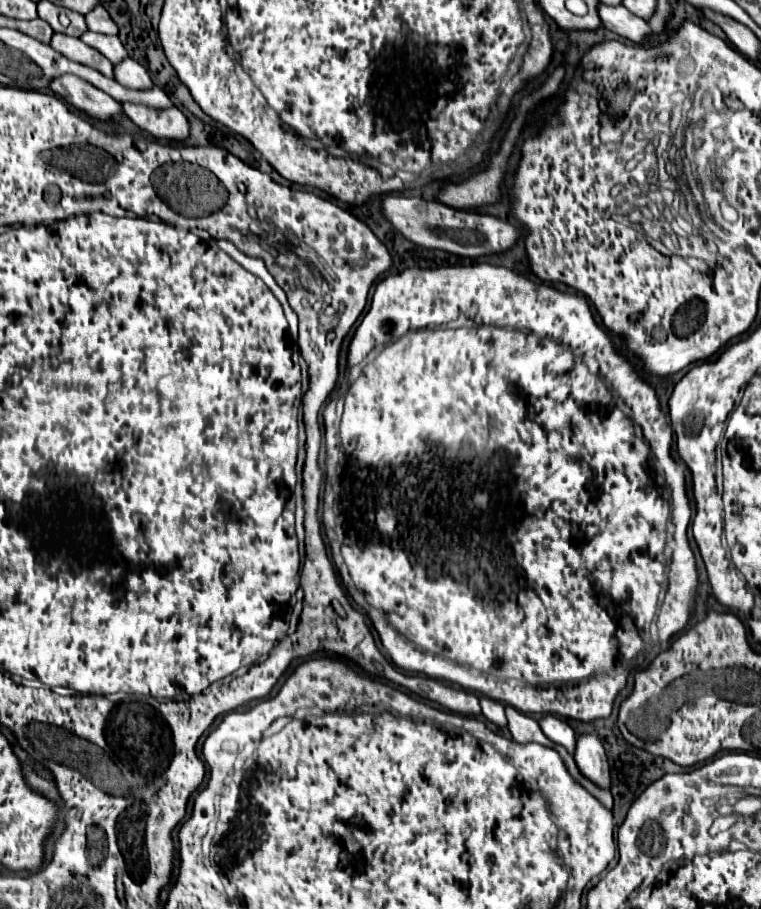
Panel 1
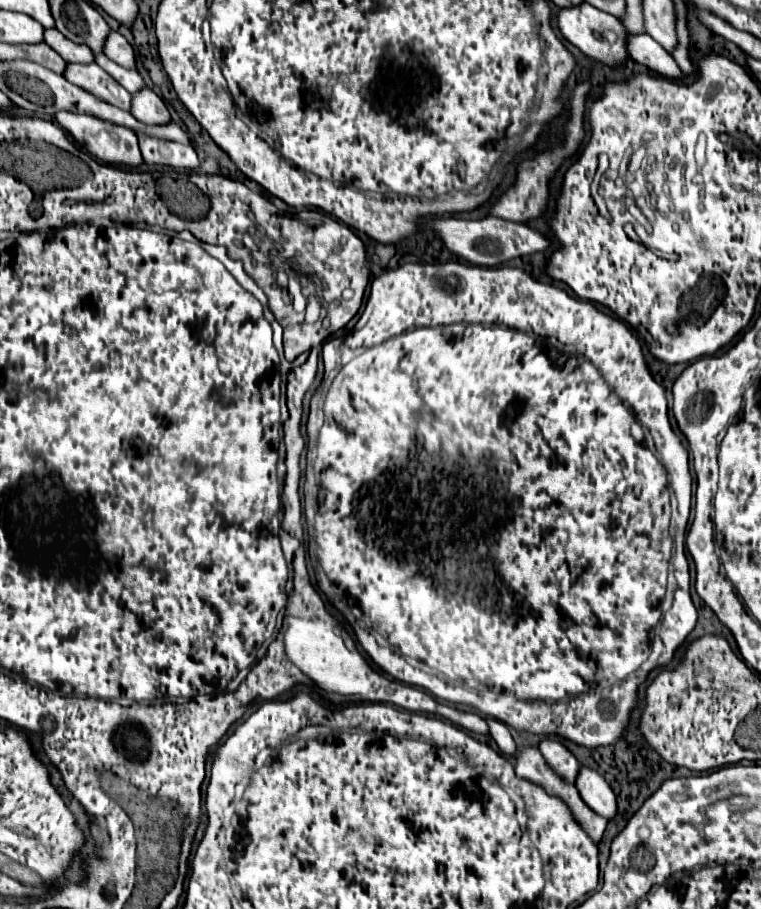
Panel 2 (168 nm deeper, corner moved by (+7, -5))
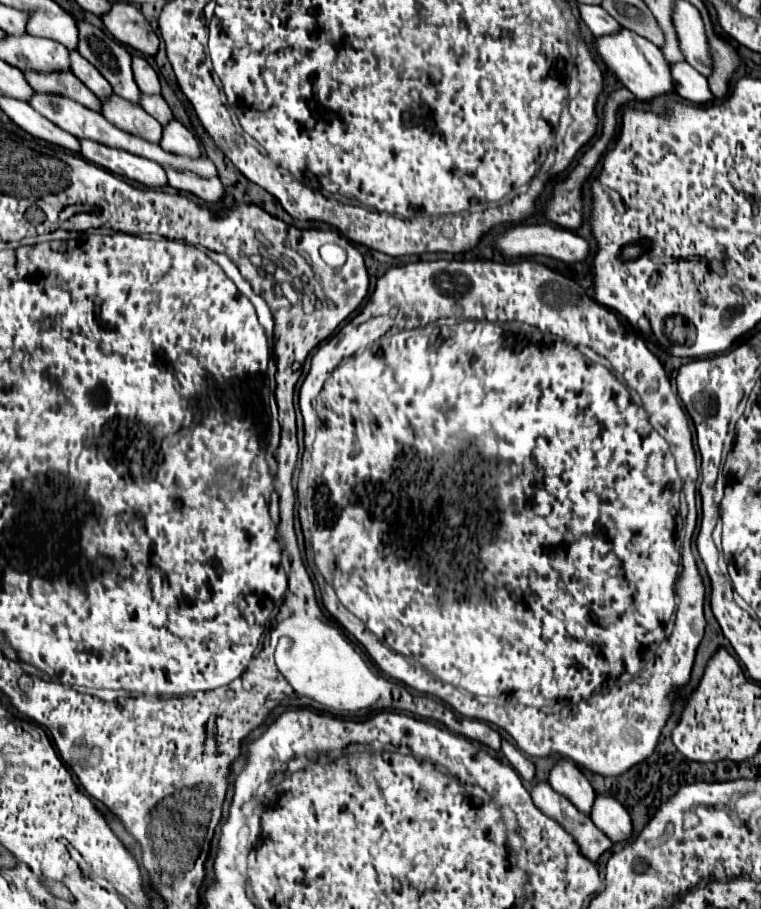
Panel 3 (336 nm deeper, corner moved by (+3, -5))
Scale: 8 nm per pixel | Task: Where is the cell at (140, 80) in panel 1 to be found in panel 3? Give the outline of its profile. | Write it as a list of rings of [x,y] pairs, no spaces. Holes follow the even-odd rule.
[[[175,118],[163,126],[163,136],[161,136],[159,144],[163,146],[163,150],[175,152],[175,154],[187,154],[187,156],[201,154],[199,140]]]

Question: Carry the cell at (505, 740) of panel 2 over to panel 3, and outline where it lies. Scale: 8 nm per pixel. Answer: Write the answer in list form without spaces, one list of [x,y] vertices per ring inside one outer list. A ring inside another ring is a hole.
[[[503,740],[501,742],[501,752],[505,754],[505,758],[511,762],[511,766],[519,772],[519,776],[527,782],[531,782],[535,778],[535,766],[531,760],[527,760],[527,756],[517,748],[513,746],[509,740]]]

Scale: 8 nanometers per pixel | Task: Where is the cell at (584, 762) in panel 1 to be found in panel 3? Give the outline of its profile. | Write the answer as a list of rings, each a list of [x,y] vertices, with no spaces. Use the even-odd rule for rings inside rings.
[[[597,794],[591,810],[591,818],[597,828],[601,828],[611,842],[621,842],[631,838],[631,818],[627,810],[609,794]]]

